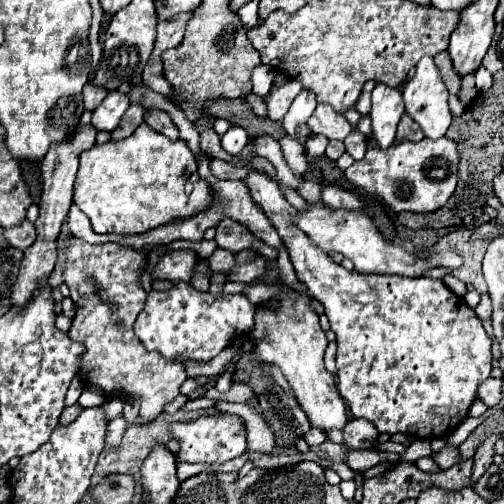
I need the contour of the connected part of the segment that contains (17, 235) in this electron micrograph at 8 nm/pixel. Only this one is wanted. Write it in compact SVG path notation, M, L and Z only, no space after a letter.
M24 220L20 226L4 230L4 236L16 248L26 250L28 248L28 242L34 242L36 240L36 228L34 228L34 224L30 220Z

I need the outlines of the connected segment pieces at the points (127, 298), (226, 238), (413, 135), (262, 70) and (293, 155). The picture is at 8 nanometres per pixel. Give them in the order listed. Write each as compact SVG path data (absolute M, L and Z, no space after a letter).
M68 236L68 246L64 248L66 254L66 266L62 270L64 284L70 288L70 298L76 304L76 314L72 318L68 338L80 342L86 346L84 354L80 356L80 368L78 376L86 380L94 380L94 384L104 392L106 398L140 398L140 418L144 422L150 422L158 418L164 412L164 406L174 400L180 394L180 386L184 384L186 368L180 362L168 364L162 356L156 356L156 352L148 352L140 340L134 336L134 322L138 312L144 308L146 302L146 290L140 284L142 264L146 260L146 250L136 250L132 246L124 246L120 242L108 242L108 244L88 244L82 238Z
M224 218L216 224L216 238L214 240L220 248L226 248L230 252L240 252L244 248L252 248L252 250L258 250L260 254L264 254L264 258L278 256L278 252L274 248L260 242L244 224L240 224L232 218Z
M402 116L400 124L398 124L398 132L396 132L396 142L402 142L402 140L410 140L410 142L420 142L424 138L424 134L420 132L418 124L410 118L410 116Z
M260 64L252 70L252 92L258 96L266 96L272 88L272 80L276 76L276 70L268 64Z
M284 136L284 138L280 140L280 146L282 146L284 158L286 158L286 164L290 166L290 170L296 172L298 176L302 176L302 174L308 170L304 146L302 146L298 140L290 138L290 136Z

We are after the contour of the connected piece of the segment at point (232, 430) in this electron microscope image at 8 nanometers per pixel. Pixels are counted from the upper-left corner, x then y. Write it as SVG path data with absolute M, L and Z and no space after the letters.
M220 412L212 416L200 416L192 422L172 422L170 436L180 444L180 450L174 454L176 464L222 464L246 450L246 422L240 416Z

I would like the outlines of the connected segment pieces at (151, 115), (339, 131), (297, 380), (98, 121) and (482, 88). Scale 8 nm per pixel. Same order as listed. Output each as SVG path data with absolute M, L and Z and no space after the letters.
M148 110L148 112L144 114L144 122L146 122L148 126L152 126L154 130L162 132L164 136L168 136L170 140L178 140L178 128L176 128L176 124L172 122L172 118L170 118L168 112Z
M320 104L316 110L314 110L314 114L312 114L312 118L308 120L308 128L316 134L322 134L326 136L329 140L341 140L343 141L348 134L350 134L350 130L352 130L352 126L350 126L350 122L344 118L344 116L340 116L338 112L334 112L334 108L332 106L324 106L324 104Z
M284 294L280 300L280 312L270 312L266 304L260 304L260 312L256 314L256 332L252 332L252 340L256 342L256 350L247 353L250 358L255 357L264 362L272 362L280 366L282 374L286 376L290 388L296 394L296 400L304 414L308 416L312 428L330 434L332 430L344 430L348 416L346 404L338 394L334 376L324 368L324 350L326 350L326 336L318 324L318 314L310 308L308 294Z
M108 92L108 96L102 100L102 104L92 112L92 124L98 130L112 132L118 126L124 112L128 110L128 106L130 106L130 100L126 94Z
M483 66L475 72L475 86L479 92L486 92L493 84L492 74Z

